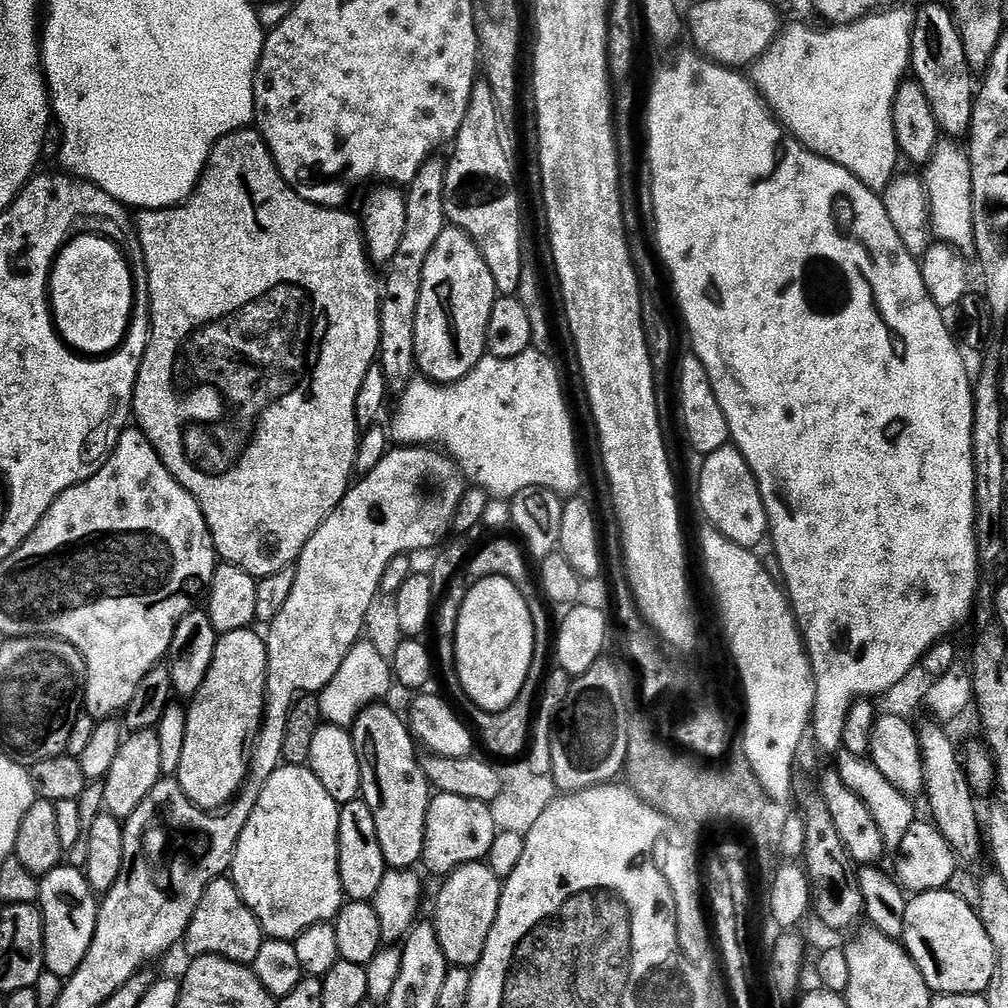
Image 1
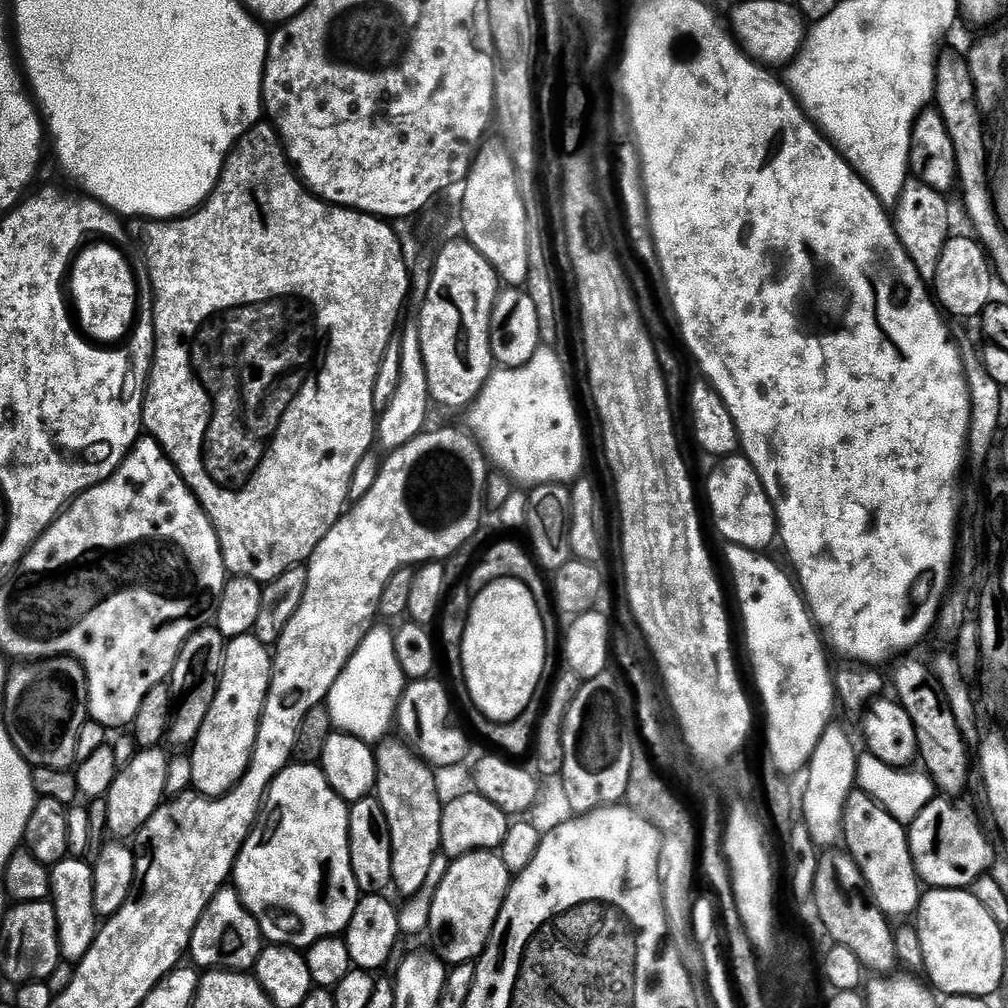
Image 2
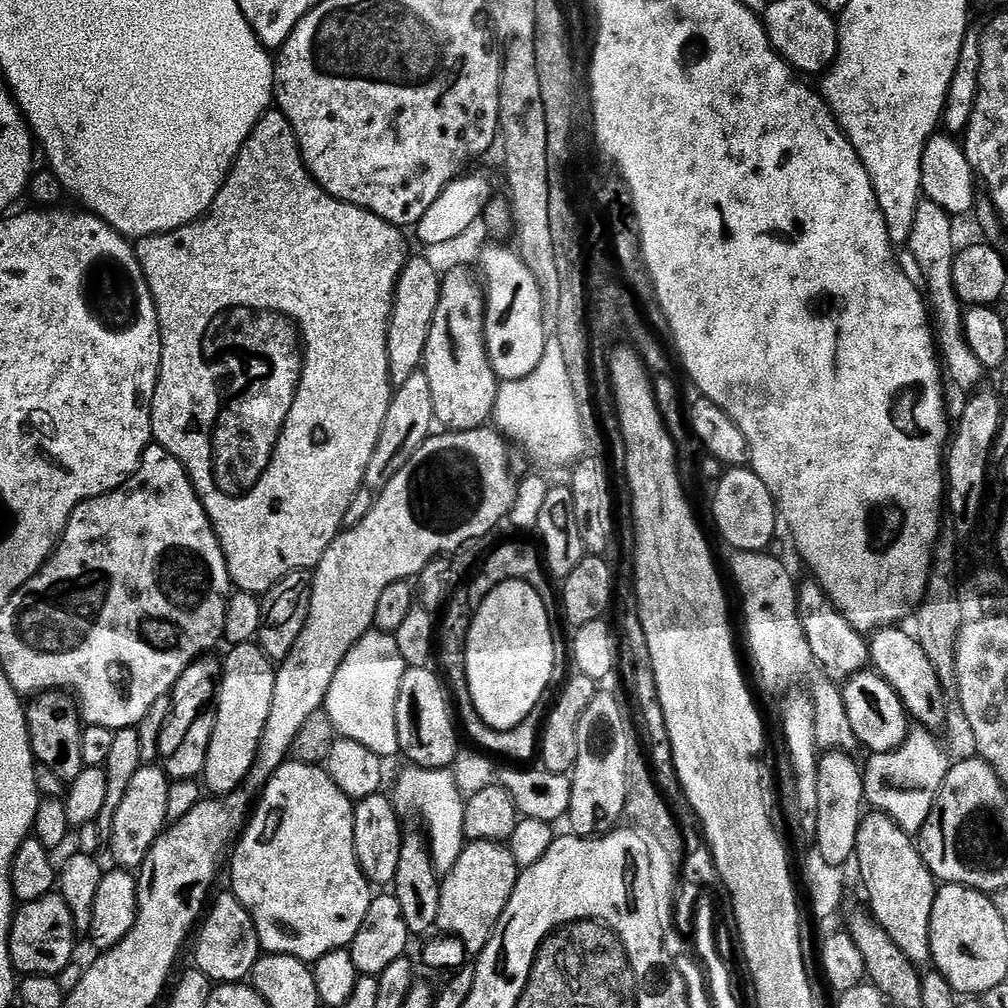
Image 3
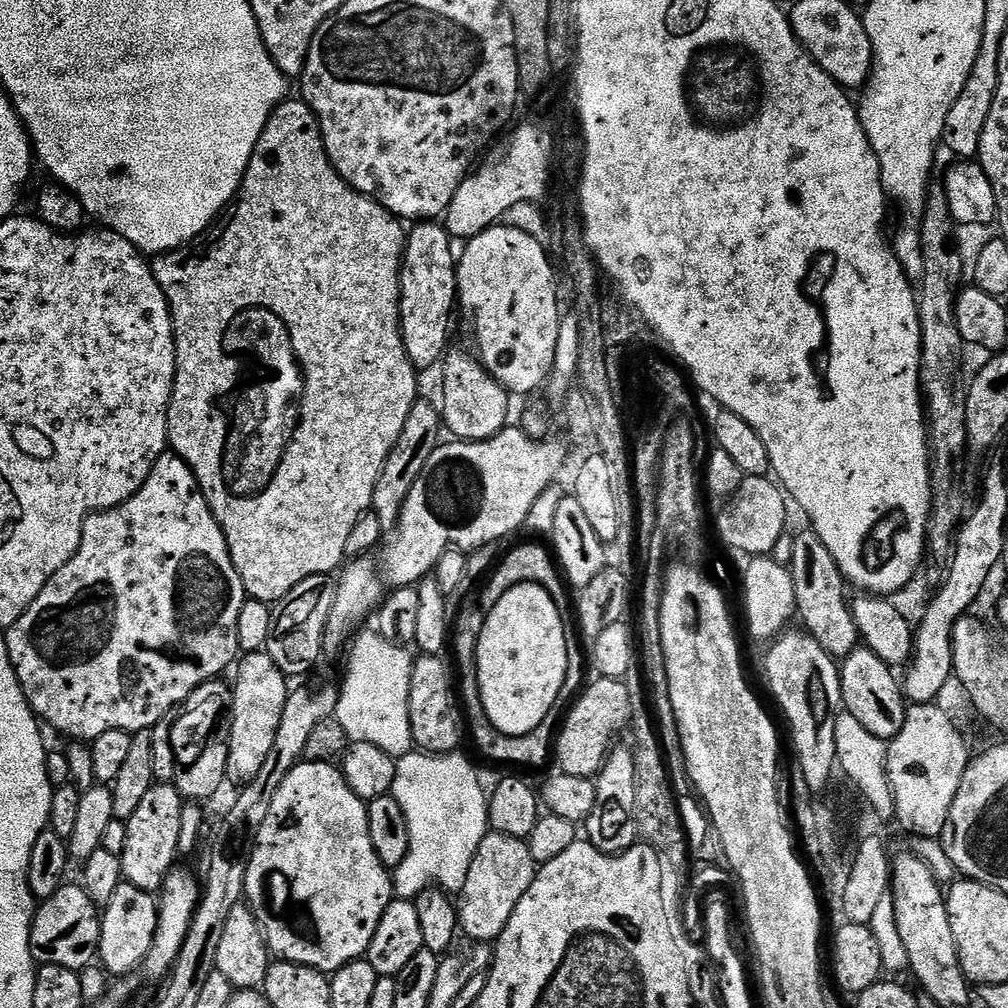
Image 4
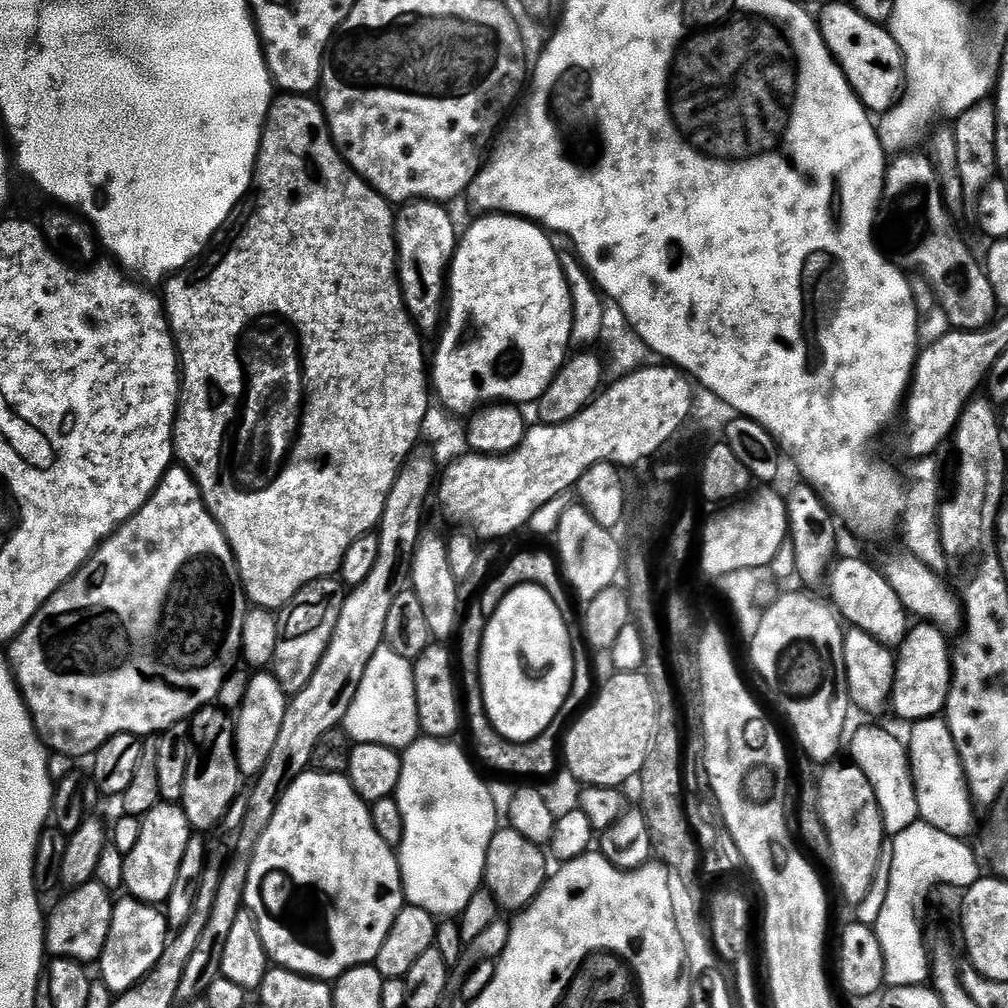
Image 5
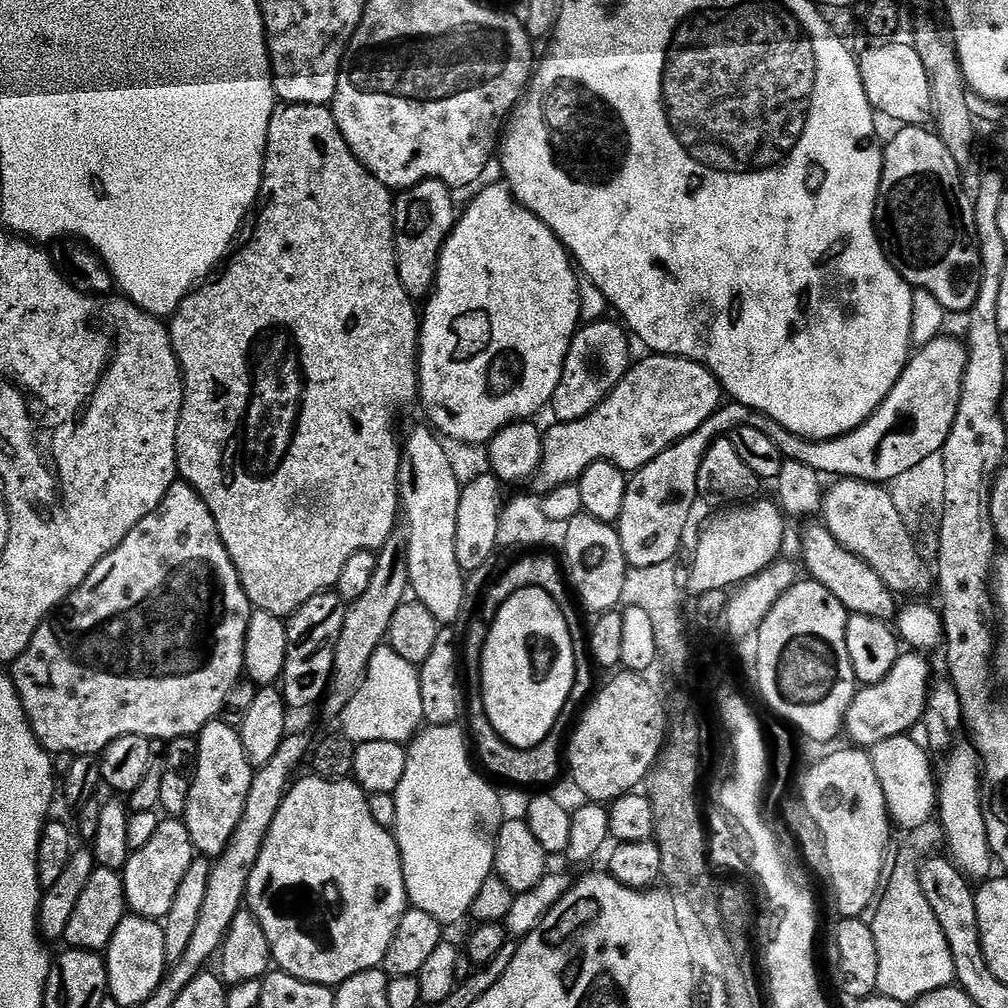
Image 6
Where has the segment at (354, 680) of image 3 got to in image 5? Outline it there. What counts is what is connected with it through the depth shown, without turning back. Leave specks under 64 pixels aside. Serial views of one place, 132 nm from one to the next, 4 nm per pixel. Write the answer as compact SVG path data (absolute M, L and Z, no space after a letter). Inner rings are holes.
M380 645L367 663L362 682L344 715L343 730L357 744L384 745L403 750L420 736L417 698L414 694L413 663L387 645Z

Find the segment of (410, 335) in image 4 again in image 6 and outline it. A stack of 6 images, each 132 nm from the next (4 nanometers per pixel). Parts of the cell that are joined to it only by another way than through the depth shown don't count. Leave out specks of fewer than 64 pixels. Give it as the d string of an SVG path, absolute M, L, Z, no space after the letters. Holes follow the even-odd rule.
M424 180L412 188L405 188L395 197L396 265L400 281L413 298L427 297L436 282L436 265L440 251L458 219L458 208L452 205L453 193L441 180Z

